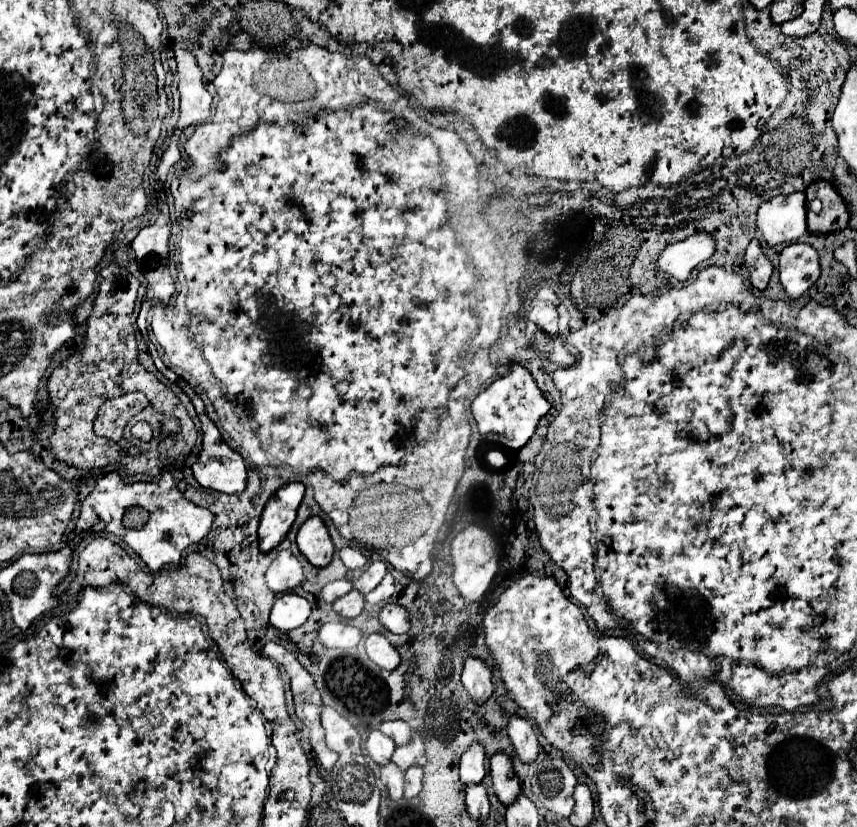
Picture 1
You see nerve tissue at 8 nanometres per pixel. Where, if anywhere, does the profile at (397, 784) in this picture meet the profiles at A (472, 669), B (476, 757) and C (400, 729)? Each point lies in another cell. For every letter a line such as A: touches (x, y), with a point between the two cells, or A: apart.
A: apart
B: apart
C: apart

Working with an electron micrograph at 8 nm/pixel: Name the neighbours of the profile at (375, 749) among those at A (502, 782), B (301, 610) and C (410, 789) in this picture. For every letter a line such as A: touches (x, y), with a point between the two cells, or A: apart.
A: apart
B: apart
C: apart

